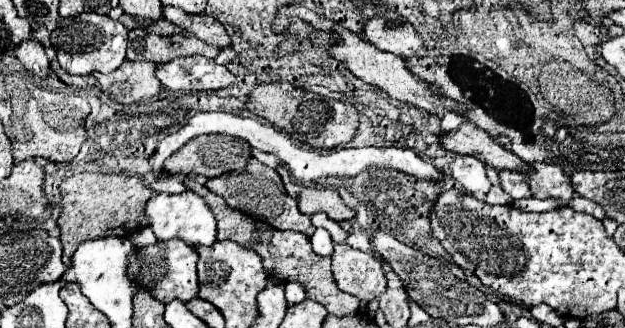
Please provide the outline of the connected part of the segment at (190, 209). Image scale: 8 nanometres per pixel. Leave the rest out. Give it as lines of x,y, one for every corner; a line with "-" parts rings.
183,191
179,195
153,195
147,203
145,203
145,219
147,219
147,227
155,233
155,237
159,241
169,241
169,239
181,239
187,245
207,245
211,247
217,241
217,225
215,225
215,217
209,211
209,207
205,205
205,201
195,195
193,191

